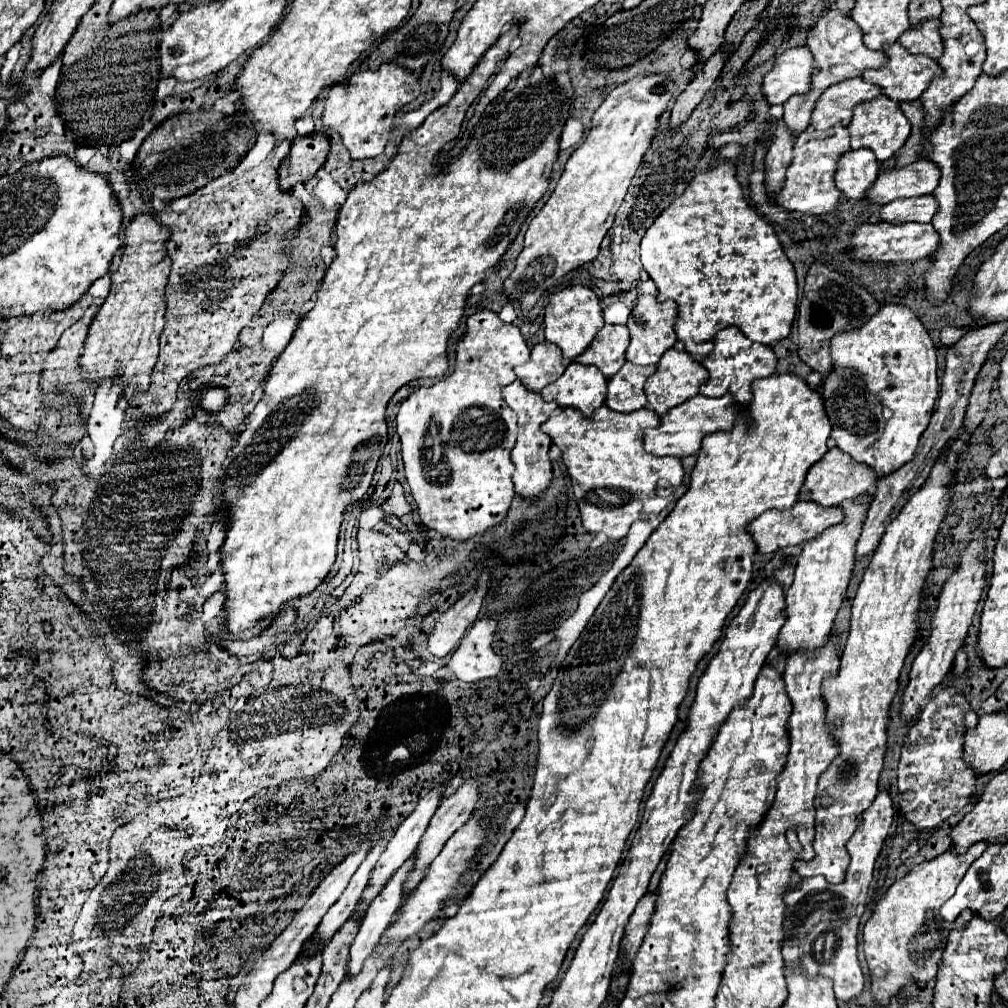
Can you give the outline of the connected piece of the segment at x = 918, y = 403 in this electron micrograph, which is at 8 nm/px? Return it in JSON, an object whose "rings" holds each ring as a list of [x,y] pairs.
{"rings":[[[885,304],[875,316],[867,320],[863,328],[847,330],[835,336],[831,340],[831,356],[835,368],[821,386],[825,410],[833,424],[831,440],[835,440],[835,446],[849,454],[853,460],[867,464],[879,480],[913,460],[917,442],[935,410],[939,382],[933,342],[923,324],[907,306]]]}

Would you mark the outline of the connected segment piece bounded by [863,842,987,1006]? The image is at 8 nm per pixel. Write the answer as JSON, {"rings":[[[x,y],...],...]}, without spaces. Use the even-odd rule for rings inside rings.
{"rings":[[[977,842],[969,848],[967,854],[955,854],[953,850],[947,850],[945,854],[915,866],[909,874],[895,880],[895,884],[879,898],[871,918],[867,920],[867,924],[863,928],[863,952],[865,952],[865,960],[869,964],[869,974],[871,974],[871,996],[877,1004],[887,1006],[889,1000],[893,996],[897,996],[905,986],[921,984],[921,982],[925,984],[935,978],[949,932],[953,928],[965,928],[969,924],[969,920],[973,918],[971,912],[963,912],[957,918],[957,922],[951,924],[939,916],[939,908],[953,896],[953,892],[955,892],[957,884],[961,882],[961,878],[965,876],[967,868],[985,852],[985,848],[987,848],[985,842]]]}

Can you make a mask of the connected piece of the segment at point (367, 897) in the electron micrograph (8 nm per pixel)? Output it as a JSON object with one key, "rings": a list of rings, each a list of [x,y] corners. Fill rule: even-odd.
{"rings":[[[439,784],[439,786],[437,786],[435,790],[431,790],[425,798],[421,798],[419,804],[417,804],[417,808],[415,808],[415,812],[413,812],[413,814],[411,814],[411,816],[409,816],[409,818],[397,828],[397,832],[395,832],[393,838],[389,840],[389,844],[387,844],[385,852],[381,854],[381,858],[377,860],[377,864],[375,864],[371,876],[369,876],[369,882],[367,882],[363,894],[361,894],[361,900],[359,900],[357,908],[355,908],[355,912],[359,914],[359,918],[365,916],[369,904],[379,896],[379,892],[381,892],[383,886],[393,878],[393,874],[397,872],[397,868],[401,868],[401,864],[413,856],[413,852],[415,852],[415,848],[417,848],[417,844],[419,844],[419,840],[421,840],[421,836],[423,836],[423,832],[425,832],[425,828],[427,828],[431,816],[433,816],[433,812],[435,812],[437,806],[439,806],[439,800],[441,800],[439,794],[441,794],[441,790],[443,790],[443,784]]]}

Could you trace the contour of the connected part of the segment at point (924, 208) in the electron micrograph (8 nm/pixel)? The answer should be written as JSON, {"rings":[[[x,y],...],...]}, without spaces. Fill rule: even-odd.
{"rings":[[[931,194],[901,198],[885,204],[881,208],[881,220],[889,224],[905,224],[905,222],[931,222],[937,212],[937,200]]]}

